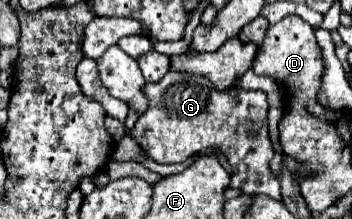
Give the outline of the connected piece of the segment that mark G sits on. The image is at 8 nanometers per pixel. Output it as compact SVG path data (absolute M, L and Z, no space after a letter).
M168 72L158 84L146 84L144 94L150 108L138 118L130 134L152 160L160 164L178 164L196 152L218 148L234 168L234 188L242 184L240 188L246 194L266 194L274 200L280 198L280 182L268 168L274 148L268 136L268 102L264 92L246 92L242 88L220 92L210 80L204 80L204 76Z

